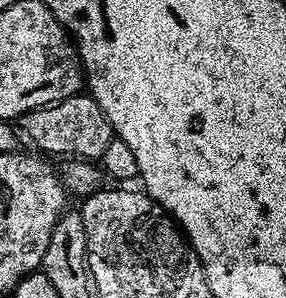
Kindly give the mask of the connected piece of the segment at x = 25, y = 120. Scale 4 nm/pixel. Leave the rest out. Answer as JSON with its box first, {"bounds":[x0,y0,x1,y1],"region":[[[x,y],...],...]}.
{"bounds":[18,93,114,161],"region":[[[87,93],[71,95],[69,99],[63,99],[60,103],[51,103],[48,107],[28,111],[20,116],[18,127],[23,138],[25,135],[37,147],[33,147],[37,152],[48,157],[60,155],[59,157],[98,161],[102,153],[106,153],[106,145],[110,145],[114,137],[106,113],[102,113],[98,101],[94,101]]]}

